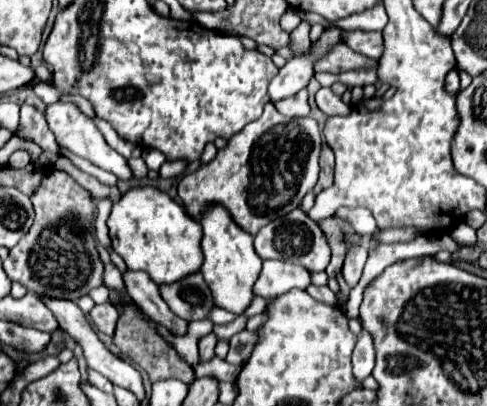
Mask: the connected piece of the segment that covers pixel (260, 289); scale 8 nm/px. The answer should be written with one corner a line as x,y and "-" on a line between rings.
265,260
261,276
257,278
253,292
257,296
273,298
289,292
291,288
305,290
311,284
309,272
297,264
289,264
283,260

